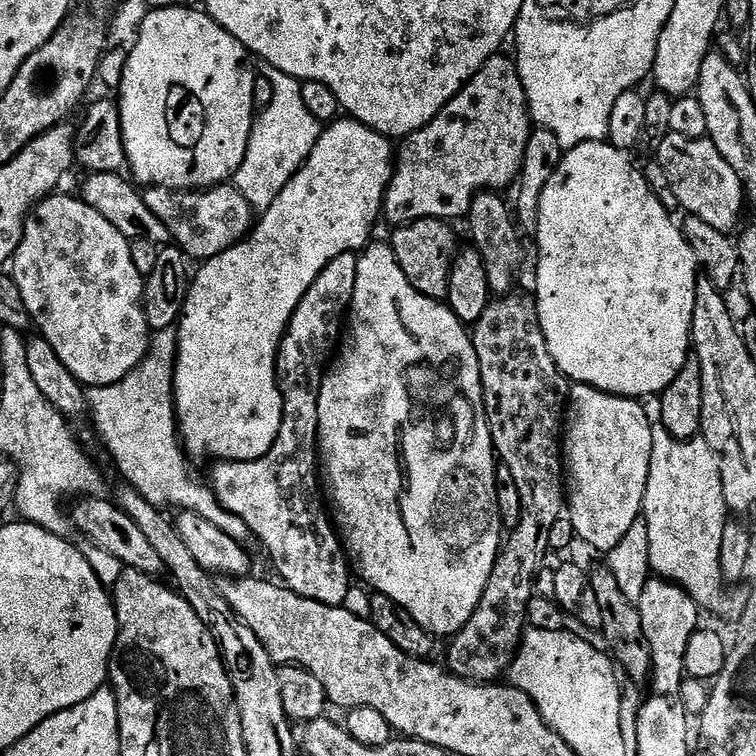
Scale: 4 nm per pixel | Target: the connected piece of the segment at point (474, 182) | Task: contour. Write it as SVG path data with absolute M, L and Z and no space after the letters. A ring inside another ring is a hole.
M497 54L491 56L484 65L477 70L473 76L468 79L467 84L464 85L464 89L457 94L457 96L451 100L438 115L433 118L426 126L422 126L417 132L411 132L408 136L403 137L401 146L398 148L398 155L394 160L394 171L392 174L392 180L388 183L388 187L384 193L384 206L382 209L383 219L389 220L392 226L399 226L401 224L411 224L413 220L447 220L449 222L456 222L456 219L467 217L468 211L472 208L474 198L480 192L489 188L492 190L504 190L504 187L508 183L517 179L520 171L520 163L522 158L526 154L526 142L530 138L532 129L534 127L534 121L528 110L528 99L524 93L524 87L520 81L520 75L516 69L515 59L511 55L504 56L505 54Z

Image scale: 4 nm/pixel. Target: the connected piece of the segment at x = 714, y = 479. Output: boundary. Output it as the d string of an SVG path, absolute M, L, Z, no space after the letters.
M656 422L652 426L652 448L651 448L651 464L650 474L647 476L646 494L644 495L644 507L642 509L642 519L646 522L647 533L650 541L650 566L652 572L661 580L671 580L673 584L683 588L686 594L690 594L690 598L696 603L696 607L705 613L713 612L716 616L732 616L739 618L744 613L746 603L745 593L740 592L724 592L726 581L724 579L724 571L720 565L720 551L722 550L722 537L725 526L729 519L730 513L725 502L725 495L722 491L722 476L720 460L716 456L716 452L704 440L702 436L692 440L678 440L666 430L664 424Z

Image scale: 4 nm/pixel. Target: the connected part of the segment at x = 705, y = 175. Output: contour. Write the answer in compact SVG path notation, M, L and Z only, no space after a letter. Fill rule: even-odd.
M670 132L657 143L656 150L656 160L669 176L679 207L685 209L685 213L709 223L720 233L735 233L739 229L738 219L746 209L744 184L730 162L718 153L712 140L707 137L690 139Z

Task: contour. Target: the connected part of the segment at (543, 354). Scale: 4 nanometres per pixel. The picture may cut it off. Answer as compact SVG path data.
M504 294L489 299L482 318L478 318L470 335L472 345L478 354L480 377L484 391L484 412L488 415L488 429L492 435L492 446L503 467L514 474L518 494L522 502L520 520L507 533L499 556L494 562L494 570L486 582L486 590L478 602L472 616L455 636L451 637L448 648L447 667L456 676L473 682L496 682L507 673L516 649L526 631L528 604L531 602L536 584L536 575L544 564L544 555L549 555L550 526L561 519L566 508L565 465L562 463L562 417L566 412L570 381L560 373L542 334L540 315L535 299L531 295L516 296Z

